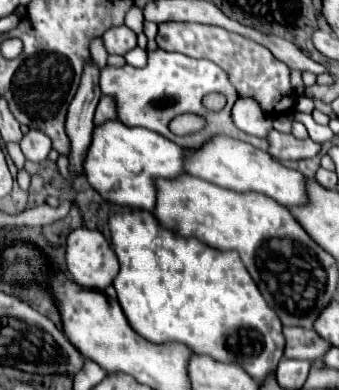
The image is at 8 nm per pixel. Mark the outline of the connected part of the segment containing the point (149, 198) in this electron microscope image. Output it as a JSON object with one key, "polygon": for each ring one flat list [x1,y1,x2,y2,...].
{"polygon":[[108,120,106,124,94,128,90,150,86,152,84,176,104,200,128,208,152,210,156,204,154,180,184,174,182,164,184,150,178,144,150,132,148,128,132,128,118,120]]}

